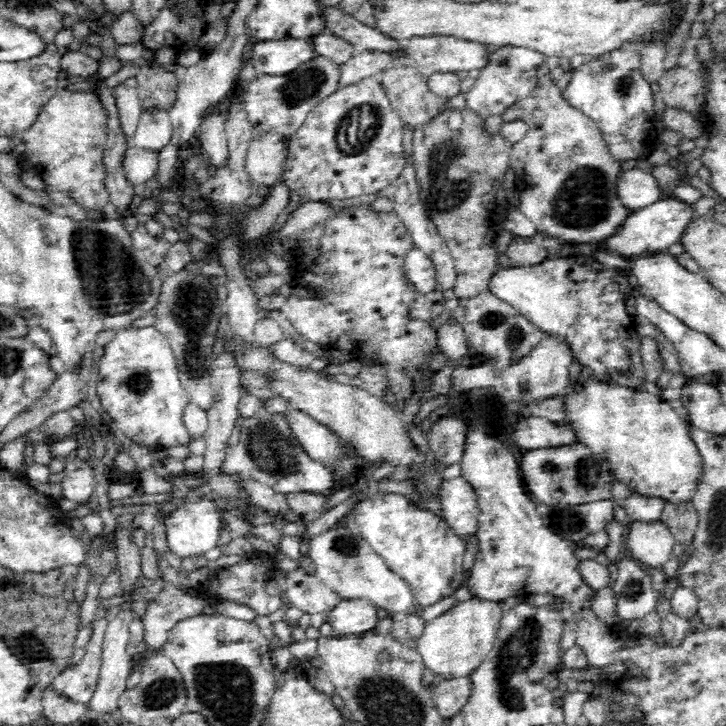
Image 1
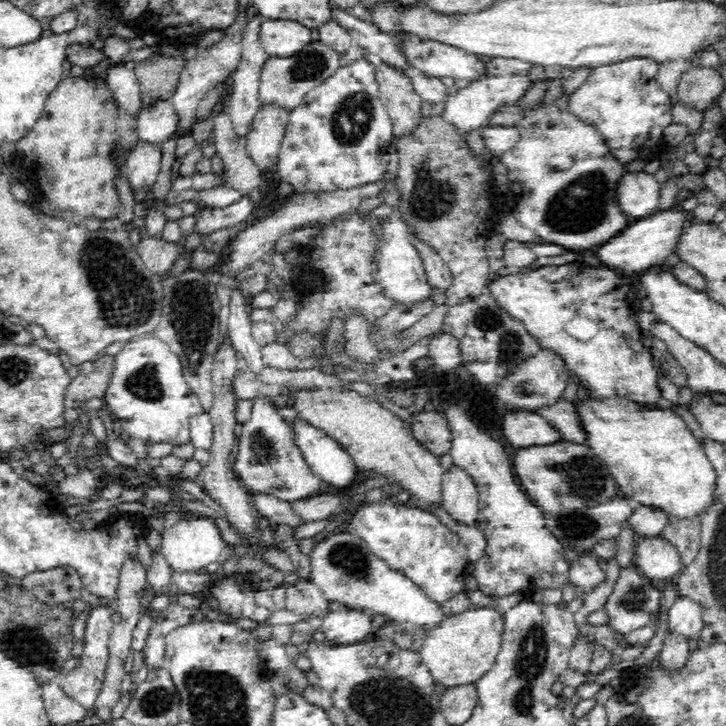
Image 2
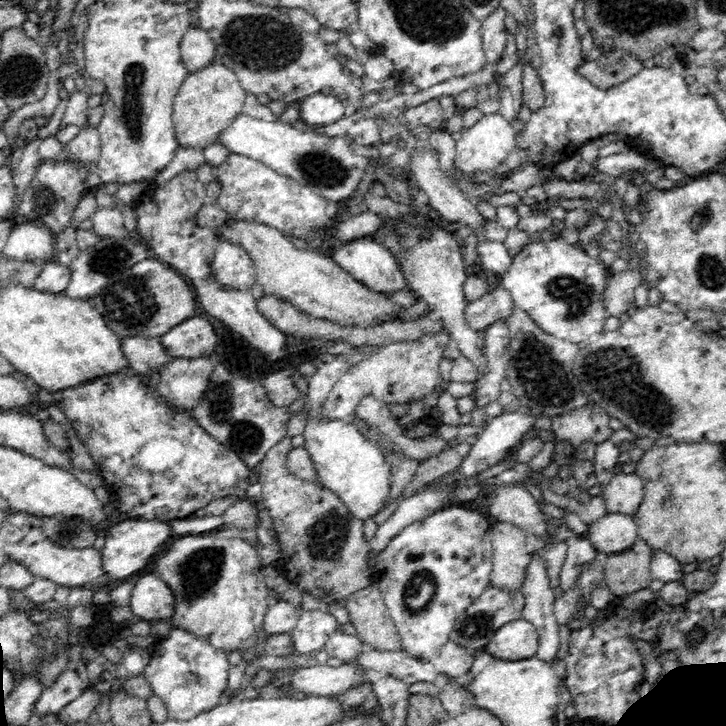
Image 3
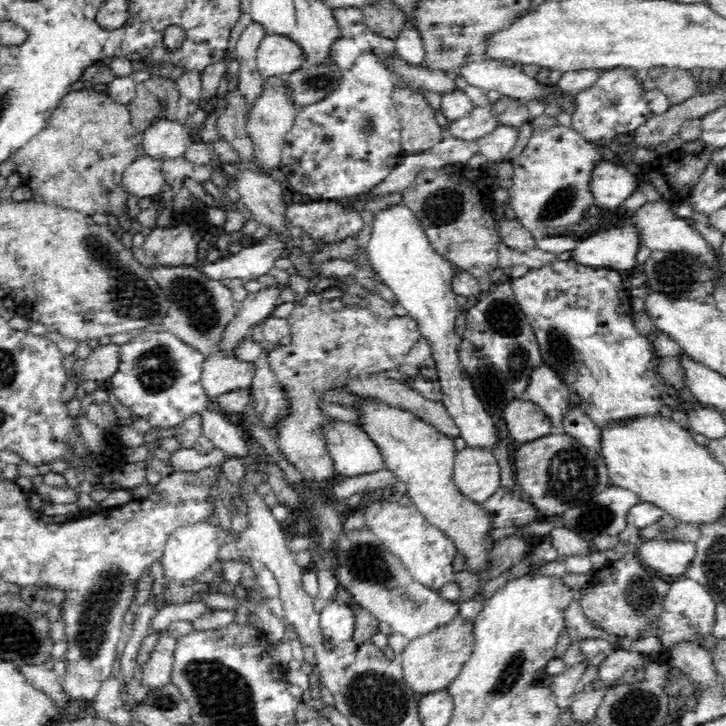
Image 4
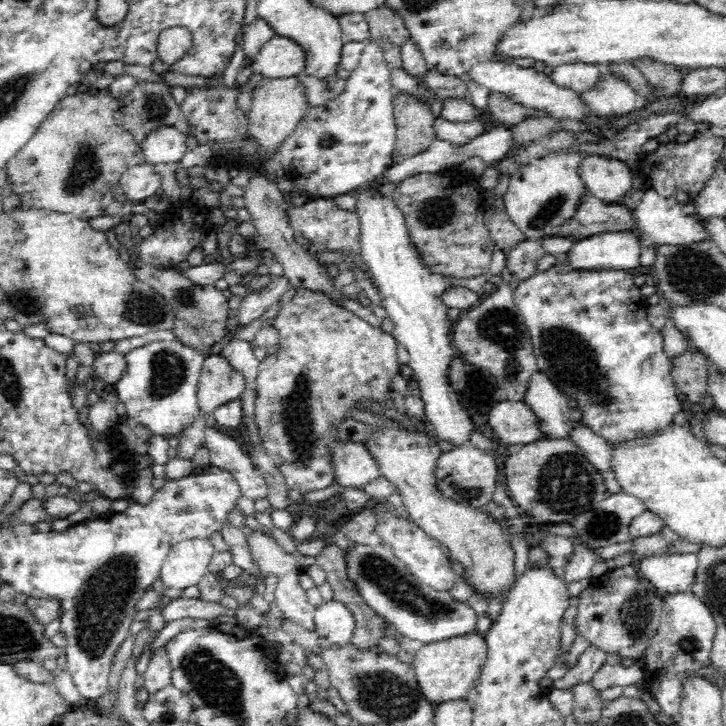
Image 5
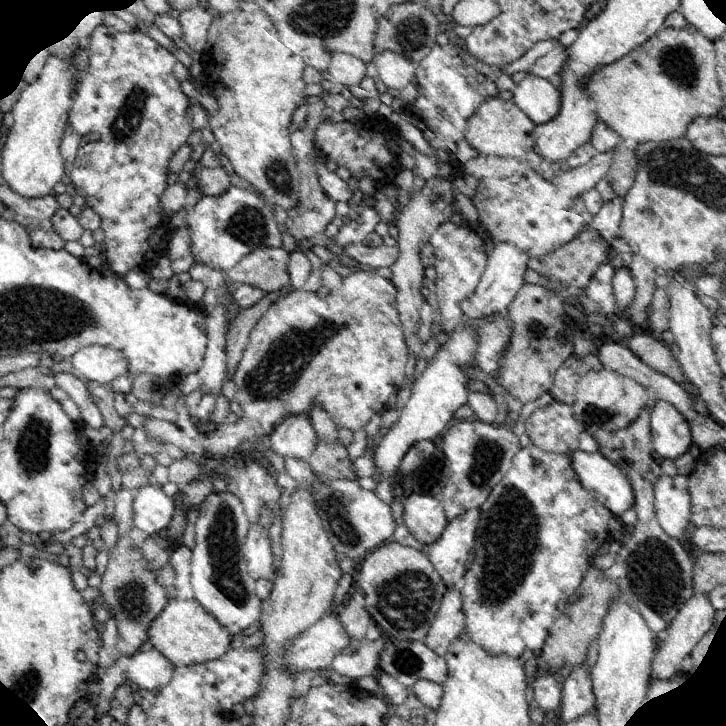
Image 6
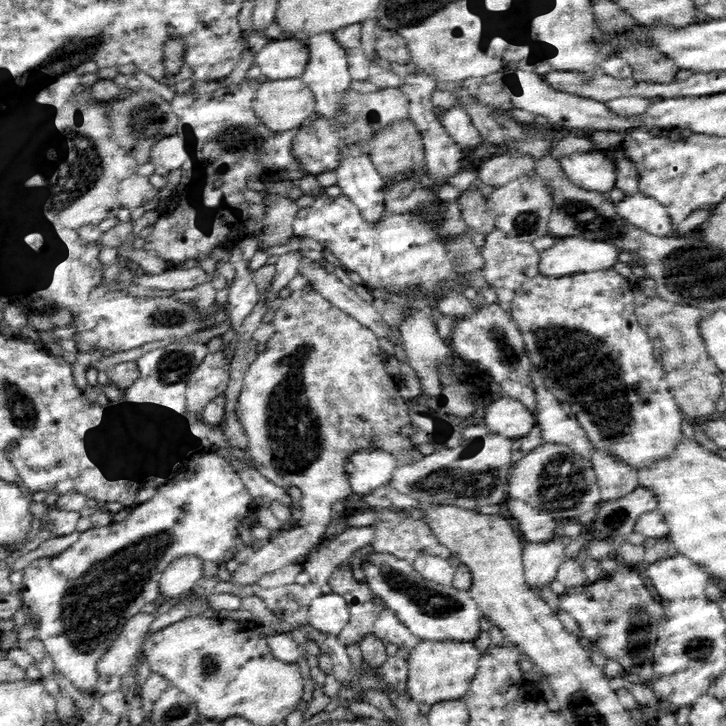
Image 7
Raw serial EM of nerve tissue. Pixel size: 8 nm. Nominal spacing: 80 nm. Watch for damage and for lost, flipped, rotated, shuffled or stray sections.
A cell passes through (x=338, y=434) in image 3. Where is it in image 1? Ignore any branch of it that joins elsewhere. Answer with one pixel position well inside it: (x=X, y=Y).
(x=420, y=269)

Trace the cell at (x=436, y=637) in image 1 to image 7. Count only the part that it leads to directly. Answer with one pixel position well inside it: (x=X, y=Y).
(x=439, y=670)

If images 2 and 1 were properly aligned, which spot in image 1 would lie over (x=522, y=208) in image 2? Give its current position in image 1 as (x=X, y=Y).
(x=527, y=202)

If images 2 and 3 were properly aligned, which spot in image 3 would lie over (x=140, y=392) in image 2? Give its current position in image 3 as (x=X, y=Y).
(x=577, y=283)

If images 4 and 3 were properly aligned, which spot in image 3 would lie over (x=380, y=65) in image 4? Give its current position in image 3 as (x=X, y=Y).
(x=415, y=658)

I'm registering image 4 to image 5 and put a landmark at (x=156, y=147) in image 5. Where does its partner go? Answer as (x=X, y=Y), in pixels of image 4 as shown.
(x=159, y=145)

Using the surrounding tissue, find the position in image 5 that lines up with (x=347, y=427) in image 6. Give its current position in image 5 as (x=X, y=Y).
(x=391, y=420)

